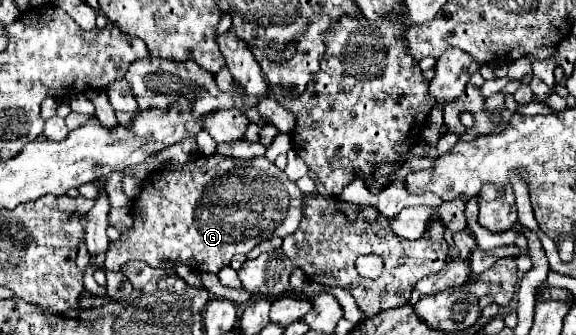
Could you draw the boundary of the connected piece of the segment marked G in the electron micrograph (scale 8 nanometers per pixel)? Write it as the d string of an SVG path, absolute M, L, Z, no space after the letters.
M211 154L211 156L199 156L193 162L187 162L185 166L171 166L171 168L163 168L157 172L151 172L145 182L143 182L143 190L141 194L135 198L133 202L133 226L131 230L123 232L119 240L109 242L107 250L107 260L105 260L105 268L109 272L118 272L121 264L129 262L129 260L143 260L147 262L151 268L161 268L163 270L163 260L169 264L187 264L187 266L197 266L197 268L205 268L209 272L219 272L223 266L227 266L231 262L231 258L235 254L247 254L249 250L253 250L257 244L261 244L263 240L271 240L275 236L289 236L299 228L299 220L303 218L303 192L297 188L297 184L293 180L289 180L289 176L279 170L273 162L269 162L267 158L251 158L251 160L233 160L221 154Z

